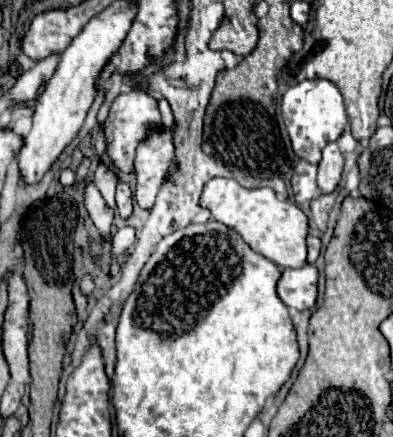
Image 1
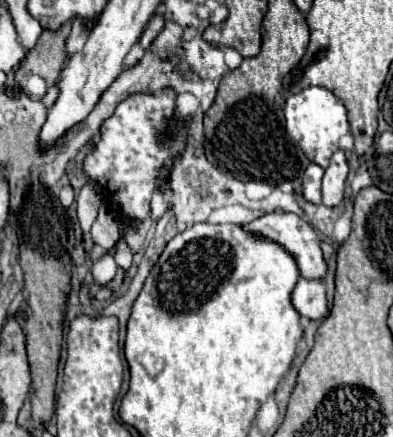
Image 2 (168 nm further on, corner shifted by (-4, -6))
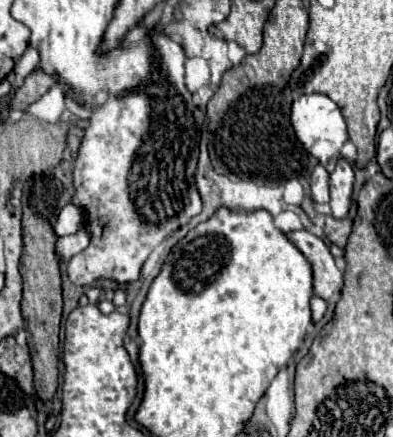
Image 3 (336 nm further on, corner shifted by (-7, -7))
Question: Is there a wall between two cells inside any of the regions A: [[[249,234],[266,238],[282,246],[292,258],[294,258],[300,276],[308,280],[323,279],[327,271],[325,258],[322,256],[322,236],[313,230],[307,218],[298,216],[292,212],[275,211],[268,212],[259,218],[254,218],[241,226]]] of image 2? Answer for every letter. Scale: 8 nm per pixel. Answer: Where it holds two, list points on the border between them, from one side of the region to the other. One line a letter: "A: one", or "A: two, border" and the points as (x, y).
A: one

